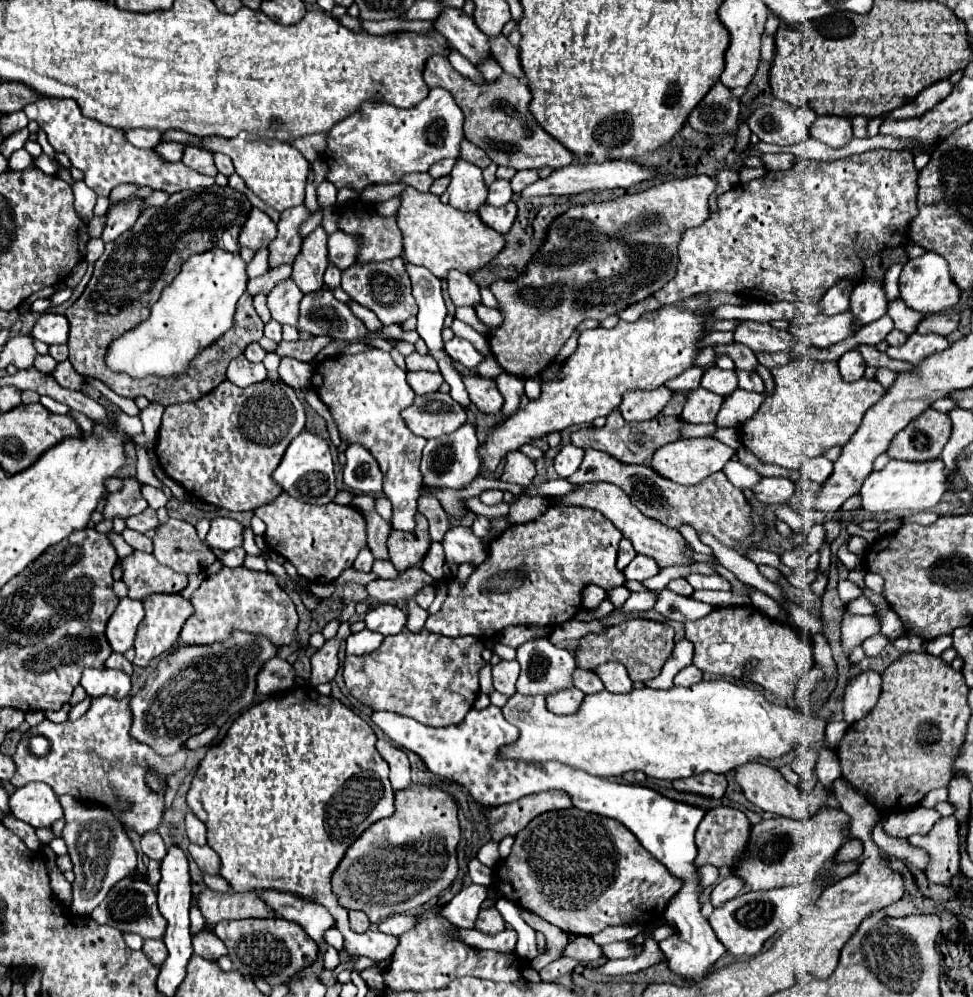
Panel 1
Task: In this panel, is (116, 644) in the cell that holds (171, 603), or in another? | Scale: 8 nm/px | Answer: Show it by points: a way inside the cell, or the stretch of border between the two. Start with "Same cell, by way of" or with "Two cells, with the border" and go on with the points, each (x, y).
Two cells, with the border (134, 648), (134, 641), (136, 638), (136, 633), (139, 624), (141, 623), (141, 620), (143, 620), (143, 618), (145, 617), (145, 611), (142, 601)

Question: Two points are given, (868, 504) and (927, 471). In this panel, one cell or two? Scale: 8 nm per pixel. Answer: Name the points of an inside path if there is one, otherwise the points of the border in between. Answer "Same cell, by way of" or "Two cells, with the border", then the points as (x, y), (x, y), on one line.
Same cell, by way of (900, 488)

